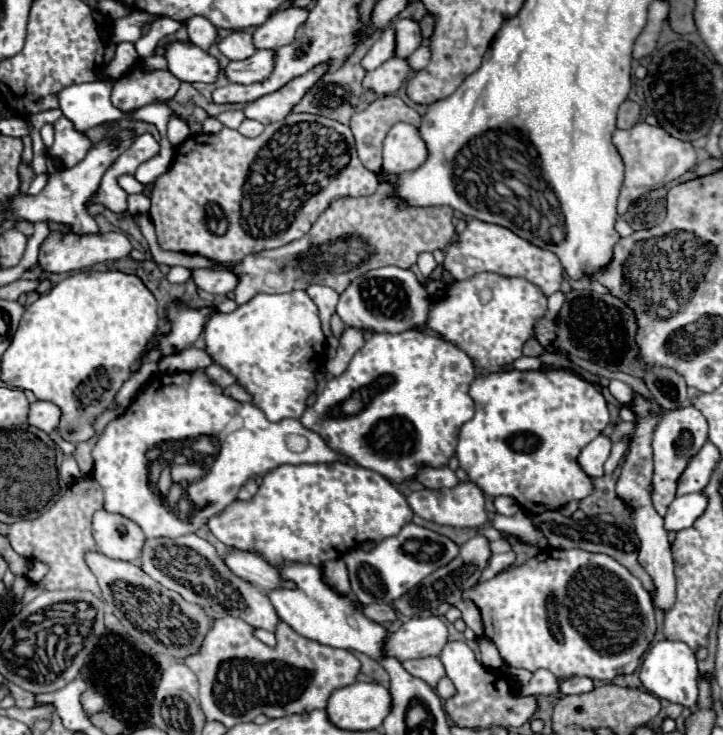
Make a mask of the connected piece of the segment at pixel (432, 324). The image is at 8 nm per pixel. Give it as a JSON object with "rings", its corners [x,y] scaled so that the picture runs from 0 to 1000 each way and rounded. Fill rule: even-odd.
{"rings":[[[661,371],[642,382],[622,382],[609,407],[606,404],[595,407],[589,445],[603,450],[614,464],[639,475],[653,488],[664,510],[678,510],[678,507],[694,505],[697,499],[705,499],[714,488],[722,486],[722,472],[733,459],[739,459],[739,442],[744,434],[752,431],[752,426],[755,426],[755,401],[747,396],[744,388],[733,385],[725,377],[694,377],[689,371]],[[667,390],[680,390],[683,396],[680,410],[675,410],[672,415],[664,412],[664,404],[661,404],[661,393]]]}

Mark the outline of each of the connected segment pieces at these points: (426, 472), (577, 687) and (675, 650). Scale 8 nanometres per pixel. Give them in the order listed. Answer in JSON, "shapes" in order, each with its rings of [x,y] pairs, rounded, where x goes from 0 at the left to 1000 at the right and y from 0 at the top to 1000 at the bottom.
{"shapes":[[[[620,635],[614,638],[581,638],[578,649],[575,649],[586,663],[592,665],[611,665],[611,663],[631,663],[633,652],[628,646],[628,641],[622,641]]],[[[786,921],[786,924],[772,924],[772,935],[780,946],[802,946],[819,940],[822,929],[813,921]]],[[[916,869],[905,875],[891,891],[885,907],[885,927],[899,943],[957,965],[965,954],[965,899],[960,886],[943,872]]]]}

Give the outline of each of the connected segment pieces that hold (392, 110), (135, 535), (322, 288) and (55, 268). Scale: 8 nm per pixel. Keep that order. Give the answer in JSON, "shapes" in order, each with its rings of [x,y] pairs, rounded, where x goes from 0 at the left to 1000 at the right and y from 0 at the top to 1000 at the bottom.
{"shapes":[[[[531,129],[531,132],[523,132],[520,137],[515,137],[503,151],[495,151],[487,156],[484,162],[484,176],[487,176],[487,184],[492,189],[492,203],[495,203],[495,214],[501,219],[501,224],[506,230],[512,230],[515,235],[526,235],[528,233],[528,192],[537,181],[537,176],[545,170],[545,167],[567,167],[573,173],[581,170],[581,156],[575,148],[564,146],[553,132],[548,129]]],[[[144,693],[133,695],[127,725],[136,750],[152,761],[188,763],[196,755],[202,736],[196,720],[163,698],[149,698]]],[[[429,388],[423,393],[426,404],[437,412],[440,426],[443,426],[443,437],[445,437],[445,448],[451,453],[451,459],[456,459],[456,431],[465,423],[465,410],[467,410],[467,399],[451,388]]],[[[69,314],[69,320],[61,325],[61,331],[53,339],[53,363],[64,371],[97,371],[97,369],[127,363],[133,358],[177,350],[180,341],[183,341],[183,333],[177,322],[166,314],[149,314],[149,317],[133,317],[133,320],[108,320],[100,314],[94,317]]]]}

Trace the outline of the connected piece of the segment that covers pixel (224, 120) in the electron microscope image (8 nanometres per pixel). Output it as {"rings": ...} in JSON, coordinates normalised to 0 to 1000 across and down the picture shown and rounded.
{"rings":[[[324,148],[324,151],[313,151],[313,154],[302,156],[299,162],[302,162],[307,170],[318,173],[318,176],[329,176],[329,173],[332,173],[332,167],[337,165],[337,154],[335,154],[335,151],[329,151],[329,148]]]}

